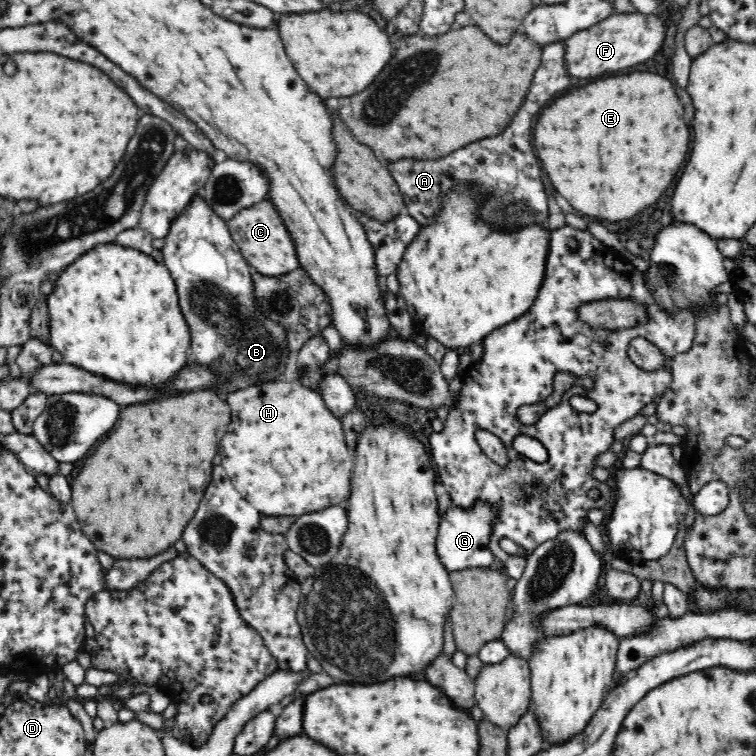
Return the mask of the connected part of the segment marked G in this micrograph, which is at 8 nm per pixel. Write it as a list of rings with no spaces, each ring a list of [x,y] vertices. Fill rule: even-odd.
[[[480,500],[468,508],[453,505],[441,515],[437,536],[437,555],[446,567],[446,570],[462,570],[472,567],[493,566],[500,568],[489,542],[493,526],[499,515],[499,506]]]

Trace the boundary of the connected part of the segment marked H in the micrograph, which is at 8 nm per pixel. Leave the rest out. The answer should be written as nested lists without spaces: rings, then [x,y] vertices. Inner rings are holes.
[[[298,378],[282,379],[280,382],[266,382],[262,386],[250,386],[228,394],[228,406],[236,414],[234,432],[226,434],[220,442],[220,460],[234,482],[234,488],[240,492],[248,490],[246,500],[264,516],[292,516],[318,512],[328,506],[336,506],[350,494],[352,478],[352,456],[342,434],[340,420],[326,408],[318,392],[302,386]],[[288,440],[288,458],[268,458],[276,450],[286,450]]]

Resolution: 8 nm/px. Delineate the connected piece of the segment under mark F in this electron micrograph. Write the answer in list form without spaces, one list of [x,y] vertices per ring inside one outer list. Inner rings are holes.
[[[638,11],[612,13],[608,18],[586,30],[581,30],[565,43],[565,63],[571,78],[600,78],[626,68],[646,64],[661,52],[666,38],[666,25],[657,14]]]

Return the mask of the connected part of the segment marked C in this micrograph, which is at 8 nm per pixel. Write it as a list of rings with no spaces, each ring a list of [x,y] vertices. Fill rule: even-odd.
[[[271,198],[256,202],[248,208],[238,210],[230,220],[226,221],[234,242],[240,247],[244,258],[264,276],[282,276],[299,266],[299,258],[294,239],[283,223]]]

